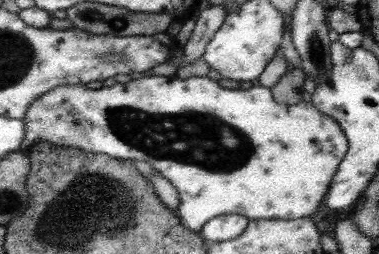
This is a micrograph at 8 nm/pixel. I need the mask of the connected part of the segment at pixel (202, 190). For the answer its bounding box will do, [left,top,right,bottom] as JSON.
[22,75,349,232]

